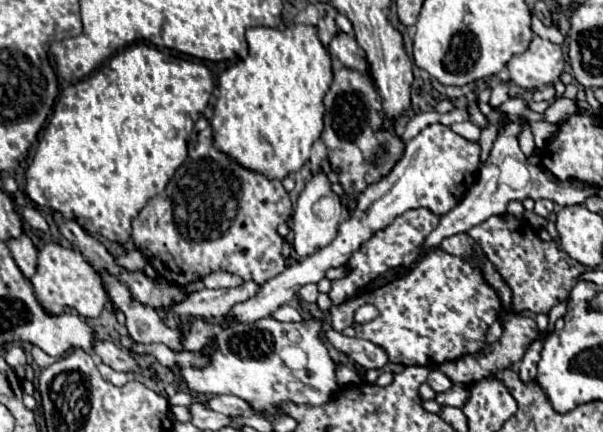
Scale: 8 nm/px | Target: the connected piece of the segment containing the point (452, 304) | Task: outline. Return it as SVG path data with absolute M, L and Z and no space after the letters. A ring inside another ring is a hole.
M425 207L409 209L385 229L379 229L349 257L349 273L341 279L333 279L331 291L327 293L333 301L329 313L335 331L353 325L357 337L379 345L385 349L391 363L401 365L439 365L487 347L485 333L499 317L501 299L483 279L473 257L463 259L449 255L439 247L431 251L423 247L425 237L439 225L439 219L439 215ZM399 267L399 279L393 279L379 289L367 289L379 275ZM365 303L375 305L379 315L367 325L355 325L353 313Z

